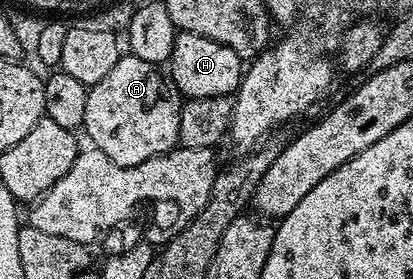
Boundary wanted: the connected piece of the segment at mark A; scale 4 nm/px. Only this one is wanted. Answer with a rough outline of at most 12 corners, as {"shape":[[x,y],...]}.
{"shape":[[131,55],[88,90],[83,131],[134,167],[178,145],[181,98]]}

